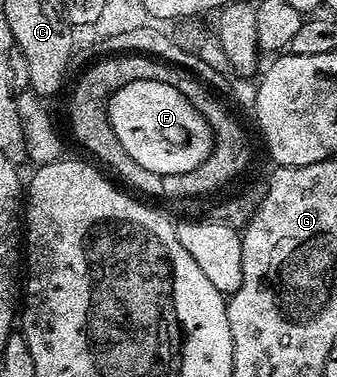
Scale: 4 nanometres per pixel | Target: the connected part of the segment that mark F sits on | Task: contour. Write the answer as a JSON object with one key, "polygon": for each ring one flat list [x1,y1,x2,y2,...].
{"polygon":[[130,82,109,97,107,110,110,126,126,154,160,177,186,174,206,162,211,153,212,132,206,118,166,82]]}

